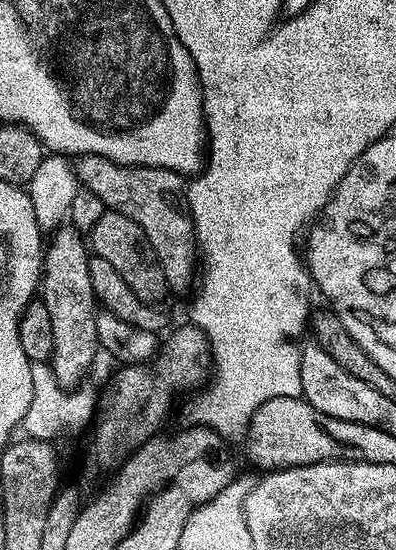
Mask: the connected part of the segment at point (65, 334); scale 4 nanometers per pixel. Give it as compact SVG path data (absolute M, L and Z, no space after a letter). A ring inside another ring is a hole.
M63 225L50 236L43 256L43 274L41 276L41 298L45 309L49 309L49 318L53 321L53 353L49 360L54 382L63 389L75 389L87 375L87 370L95 363L95 354L100 354L97 335L97 300L93 283L89 277L89 247L84 236L70 225Z

